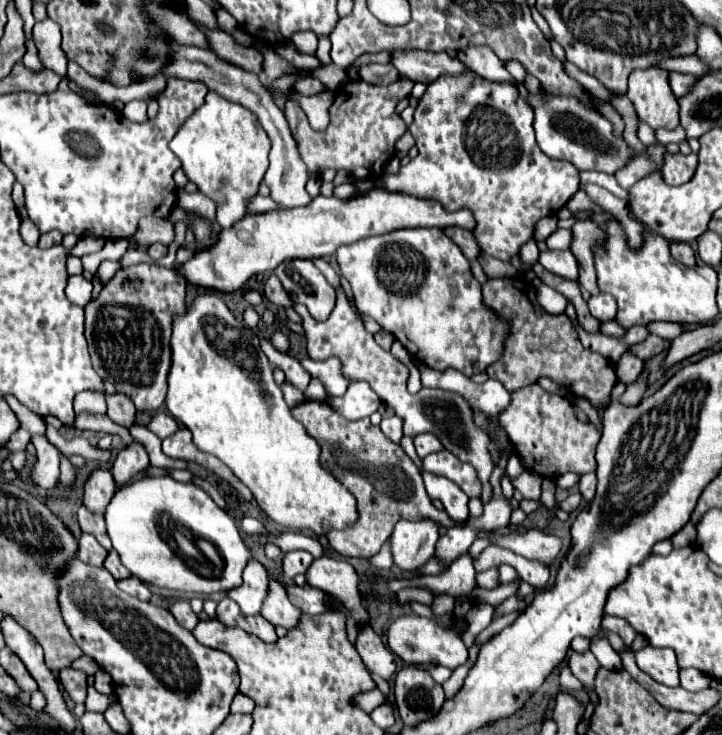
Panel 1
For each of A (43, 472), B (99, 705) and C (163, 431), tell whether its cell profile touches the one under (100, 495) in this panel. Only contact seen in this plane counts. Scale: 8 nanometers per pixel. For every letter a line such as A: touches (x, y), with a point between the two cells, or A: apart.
A: apart
B: apart
C: apart

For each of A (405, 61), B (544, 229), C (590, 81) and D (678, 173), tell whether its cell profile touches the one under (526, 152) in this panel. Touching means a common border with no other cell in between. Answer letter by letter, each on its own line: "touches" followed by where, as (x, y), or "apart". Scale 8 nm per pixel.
A: touches (448, 74)
B: touches (539, 220)
C: apart
D: apart

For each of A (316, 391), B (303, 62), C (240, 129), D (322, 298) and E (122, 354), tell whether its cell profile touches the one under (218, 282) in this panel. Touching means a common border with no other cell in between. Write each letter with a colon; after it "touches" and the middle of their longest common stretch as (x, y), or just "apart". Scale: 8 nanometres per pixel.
A: apart
B: apart
C: touches (235, 222)
D: touches (290, 259)
E: touches (181, 274)

